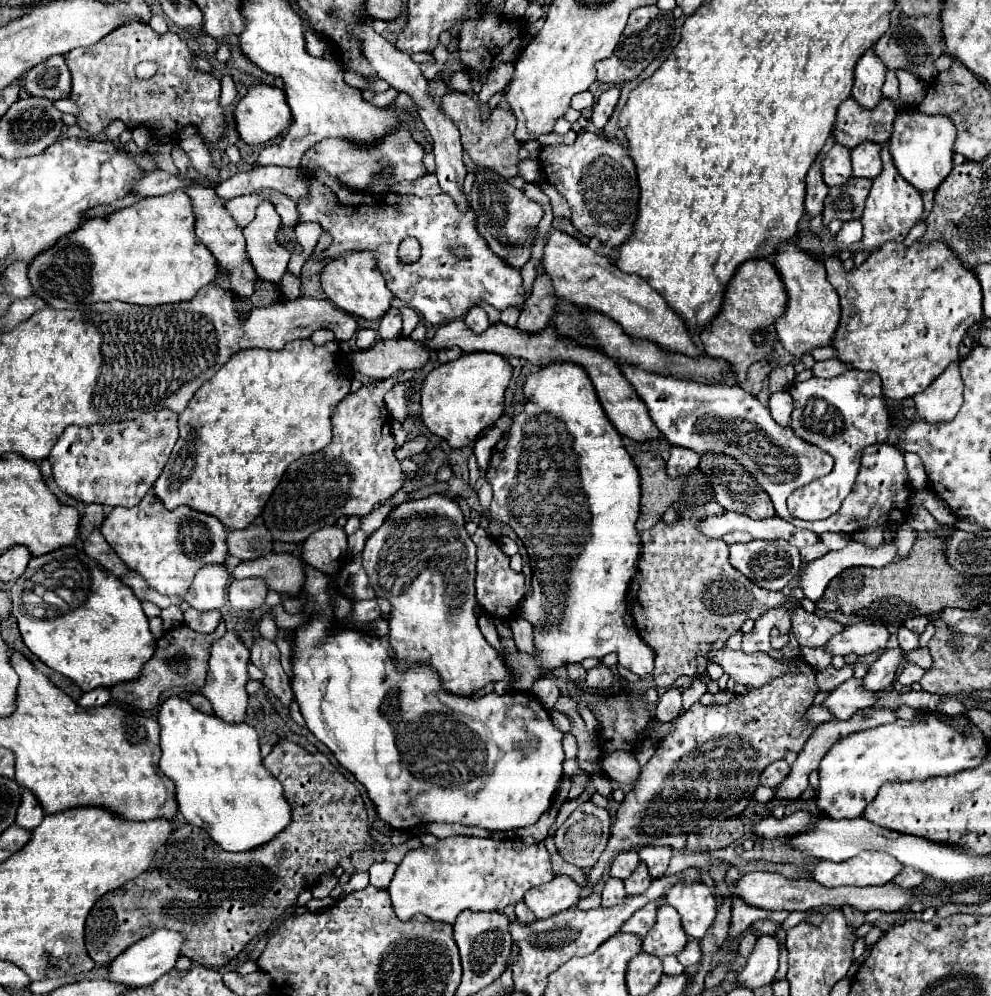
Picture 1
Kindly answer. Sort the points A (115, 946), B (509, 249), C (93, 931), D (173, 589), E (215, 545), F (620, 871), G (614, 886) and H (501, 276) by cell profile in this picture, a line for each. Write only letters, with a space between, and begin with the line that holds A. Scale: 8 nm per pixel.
A C
B
D E
F
G
H

